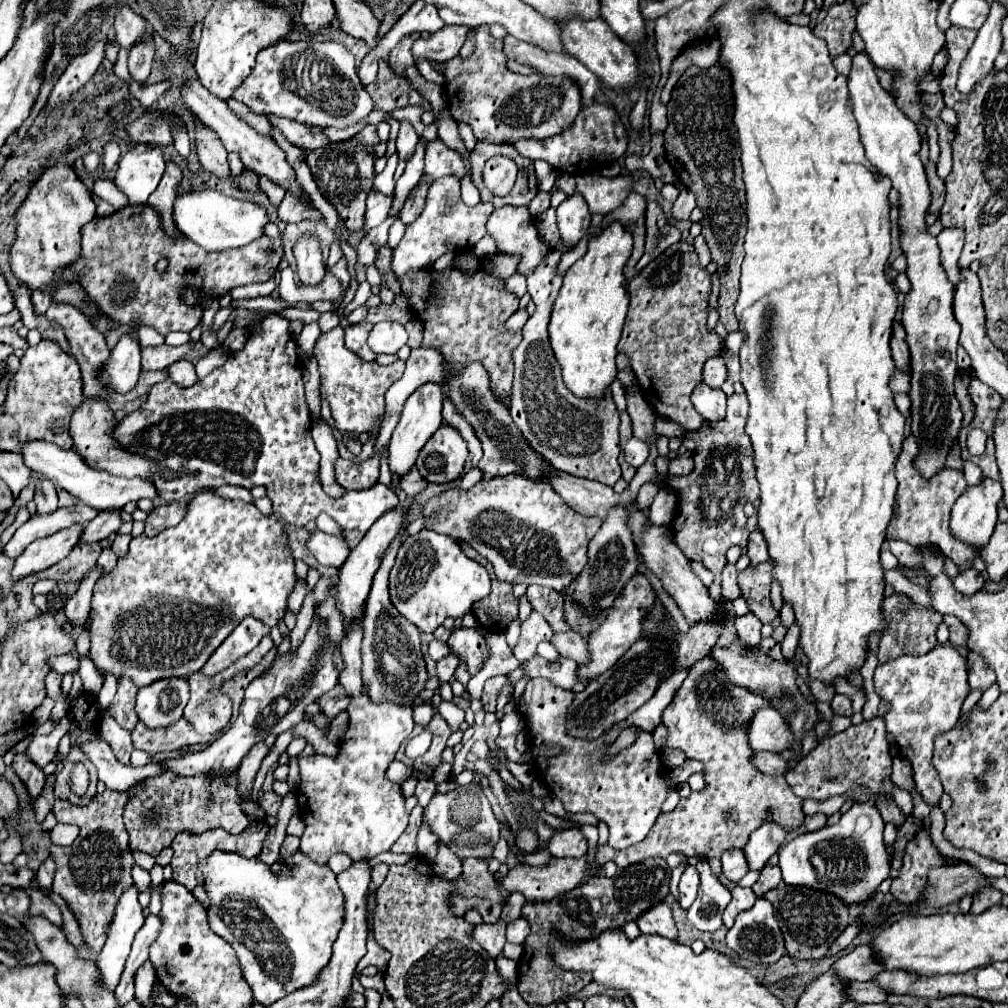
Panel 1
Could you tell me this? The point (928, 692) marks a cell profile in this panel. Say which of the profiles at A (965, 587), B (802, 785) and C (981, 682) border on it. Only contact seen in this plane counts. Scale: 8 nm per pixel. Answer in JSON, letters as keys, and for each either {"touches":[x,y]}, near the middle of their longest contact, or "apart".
{"A":"apart","B":{"touches":[884,724]},"C":{"touches":[967,675]}}

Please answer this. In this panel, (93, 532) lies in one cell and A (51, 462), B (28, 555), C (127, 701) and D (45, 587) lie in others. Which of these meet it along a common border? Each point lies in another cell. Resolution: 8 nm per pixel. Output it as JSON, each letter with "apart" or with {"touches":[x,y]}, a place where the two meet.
{"A":{"touches":[110,508]},"B":{"touches":[81,534]},"C":"apart","D":"apart"}

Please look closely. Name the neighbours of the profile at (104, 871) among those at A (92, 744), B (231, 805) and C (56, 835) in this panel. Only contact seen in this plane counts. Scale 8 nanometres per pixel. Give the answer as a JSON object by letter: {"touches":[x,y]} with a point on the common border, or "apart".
{"A":{"touches":[124,789]},"B":{"touches":[123,818]},"C":{"touches":[73,824]}}

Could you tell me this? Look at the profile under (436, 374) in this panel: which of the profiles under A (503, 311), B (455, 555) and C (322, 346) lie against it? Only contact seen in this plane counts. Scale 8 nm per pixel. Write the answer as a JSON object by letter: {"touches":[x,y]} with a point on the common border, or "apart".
{"A":{"touches":[436,348]},"B":"apart","C":{"touches":[386,391]}}

